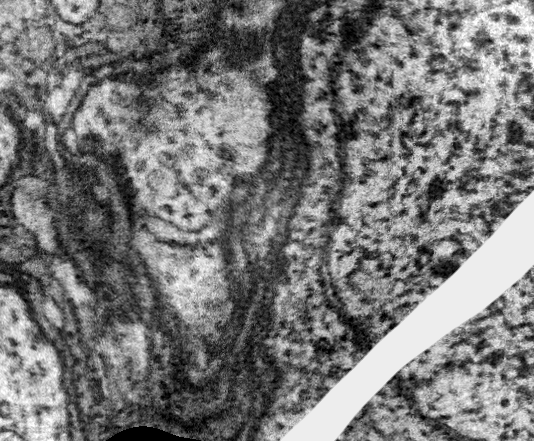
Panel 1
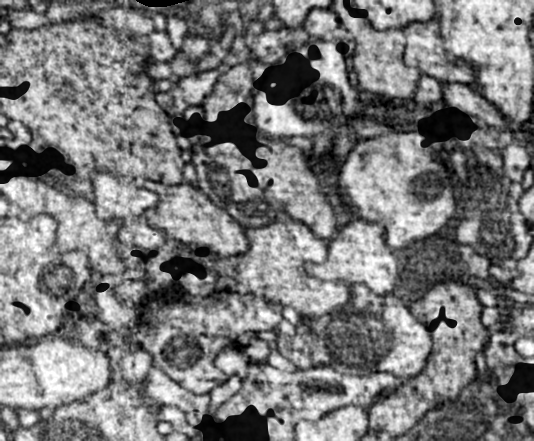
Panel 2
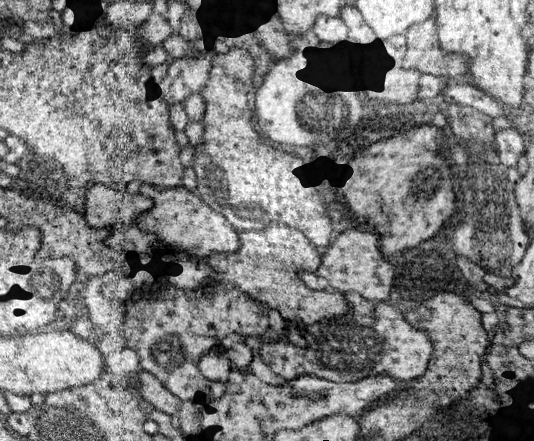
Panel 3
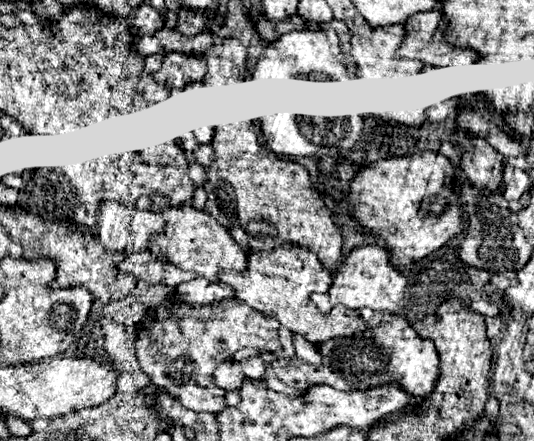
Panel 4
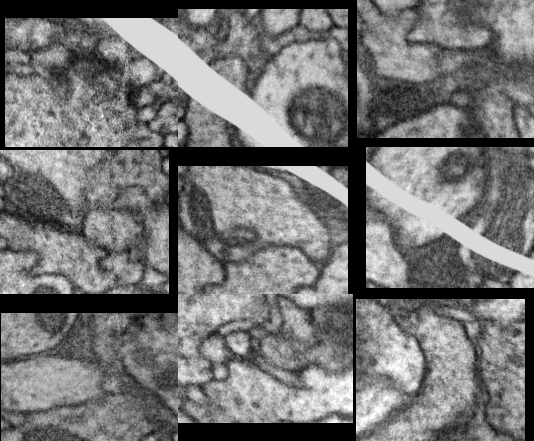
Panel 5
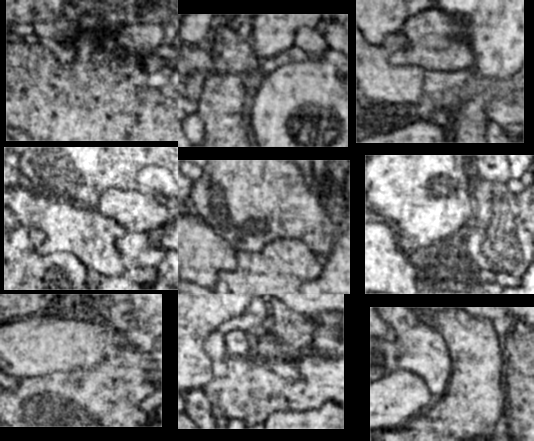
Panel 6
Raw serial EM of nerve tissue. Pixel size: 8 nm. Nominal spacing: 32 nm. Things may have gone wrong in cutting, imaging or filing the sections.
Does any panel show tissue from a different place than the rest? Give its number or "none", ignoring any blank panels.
1

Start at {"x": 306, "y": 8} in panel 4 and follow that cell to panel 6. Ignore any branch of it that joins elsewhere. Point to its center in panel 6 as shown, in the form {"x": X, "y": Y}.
{"x": 310, "y": 40}

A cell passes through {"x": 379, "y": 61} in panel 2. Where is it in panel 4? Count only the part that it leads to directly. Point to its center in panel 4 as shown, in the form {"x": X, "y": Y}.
{"x": 374, "y": 48}

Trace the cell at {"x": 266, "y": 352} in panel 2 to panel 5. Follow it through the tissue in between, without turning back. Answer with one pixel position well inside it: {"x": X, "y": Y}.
{"x": 239, "y": 343}

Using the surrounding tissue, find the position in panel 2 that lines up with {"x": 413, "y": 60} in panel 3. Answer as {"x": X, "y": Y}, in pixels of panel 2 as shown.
{"x": 415, "y": 58}

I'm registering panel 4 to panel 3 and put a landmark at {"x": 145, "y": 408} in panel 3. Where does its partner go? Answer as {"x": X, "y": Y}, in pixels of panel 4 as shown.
{"x": 156, "y": 424}

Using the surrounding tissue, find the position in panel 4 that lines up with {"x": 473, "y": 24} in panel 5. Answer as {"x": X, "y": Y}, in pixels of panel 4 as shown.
{"x": 462, "y": 45}

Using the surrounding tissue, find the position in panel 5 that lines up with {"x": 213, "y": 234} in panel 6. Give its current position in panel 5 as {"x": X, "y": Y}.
{"x": 198, "y": 249}

